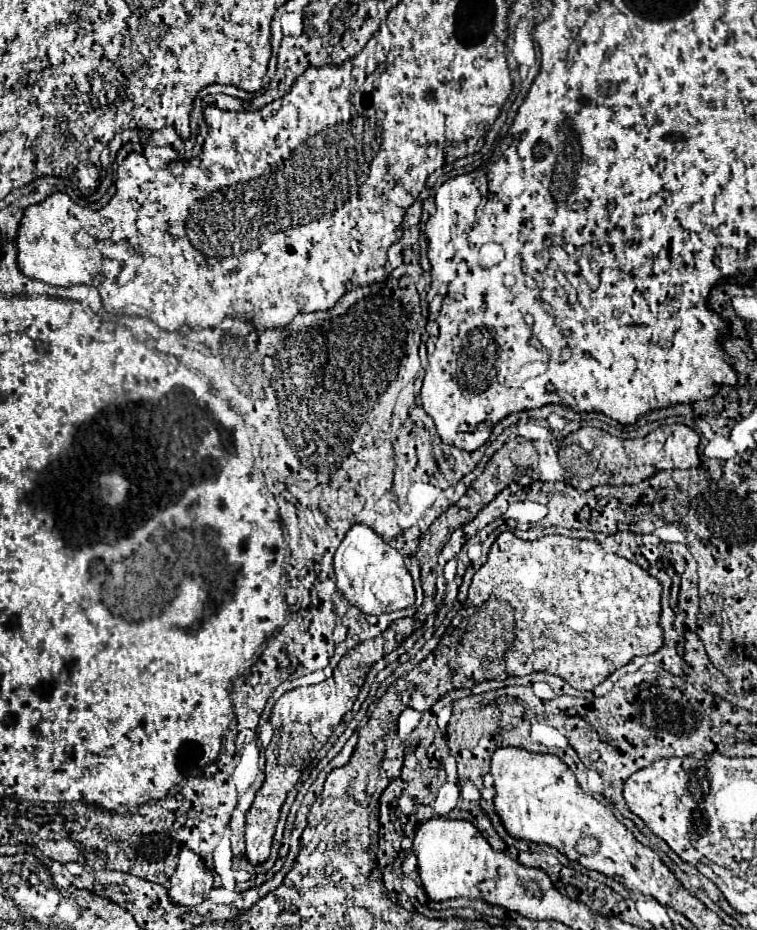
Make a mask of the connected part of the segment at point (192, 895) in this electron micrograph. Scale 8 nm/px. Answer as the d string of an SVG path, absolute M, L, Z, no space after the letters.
M184 849L180 853L178 867L170 877L170 889L168 889L170 901L174 901L176 905L190 905L190 907L200 905L208 897L212 883L214 875L206 867L204 859L198 853Z

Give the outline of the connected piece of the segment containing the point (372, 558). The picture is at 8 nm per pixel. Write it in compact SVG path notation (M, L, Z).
M354 523L336 549L334 573L342 595L366 615L392 613L414 605L412 577L404 565L402 555L364 523Z

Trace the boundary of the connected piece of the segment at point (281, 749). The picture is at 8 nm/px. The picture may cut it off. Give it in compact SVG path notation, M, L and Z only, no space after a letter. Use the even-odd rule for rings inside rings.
M390 626L382 633L384 640L381 648L378 646L378 638L367 640L352 649L340 659L338 667L334 669L334 675L318 685L310 687L298 687L292 691L286 691L272 707L270 723L274 727L274 741L266 747L266 779L260 791L256 793L256 799L246 815L246 857L252 865L264 863L270 855L270 843L274 837L276 821L280 815L280 807L286 799L286 793L298 783L300 775L290 775L290 769L294 771L304 769L316 753L322 749L322 745L328 741L332 727L336 727L342 717L352 709L360 687L364 683L367 671L377 659L382 659L386 653L390 653L398 647L396 631ZM286 737L286 741L284 741Z

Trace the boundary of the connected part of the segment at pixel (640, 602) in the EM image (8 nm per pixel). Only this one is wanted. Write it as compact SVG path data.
M504 531L492 543L490 553L488 553L488 561L476 571L466 601L502 601L502 605L510 605L510 615L514 617L514 625L512 625L514 637L534 641L534 645L540 645L540 649L536 649L536 671L546 671L550 675L558 675L578 691L592 691L598 683L602 683L610 673L614 673L616 669L626 665L632 657L650 655L650 653L656 653L662 647L662 631L660 631L660 625L658 625L658 619L660 619L660 593L662 593L662 587L654 577L650 577L636 563L632 563L632 561L628 561L628 559L624 559L620 555L606 553L600 547L598 541L570 539L570 537L564 537L564 535L544 535L544 537L536 539L536 541L522 541L514 533Z

